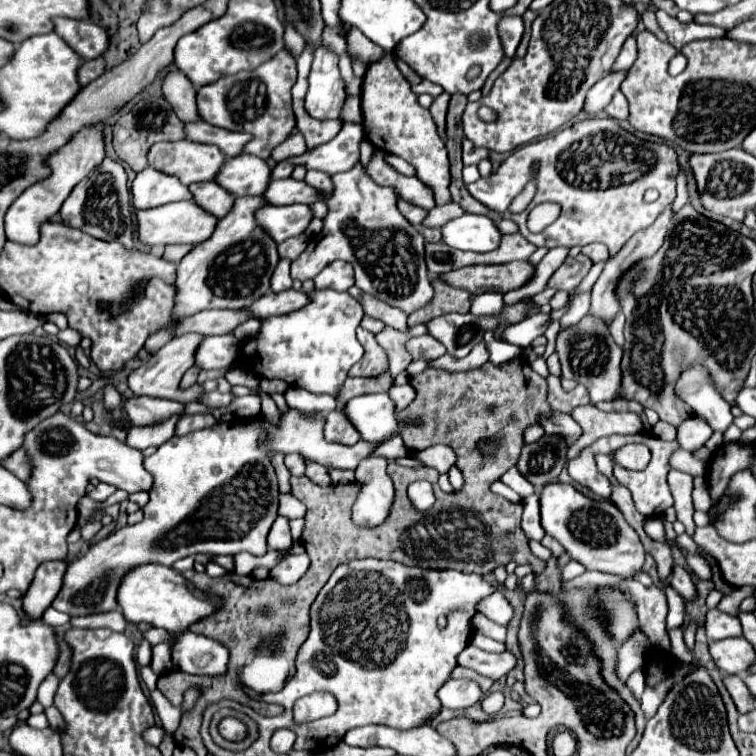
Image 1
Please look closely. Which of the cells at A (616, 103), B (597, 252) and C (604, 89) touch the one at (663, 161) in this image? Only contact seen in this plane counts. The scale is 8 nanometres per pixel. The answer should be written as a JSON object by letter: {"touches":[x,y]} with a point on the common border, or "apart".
{"A":{"touches":[611,117]},"B":{"touches":[601,243]},"C":{"touches":[594,116]}}

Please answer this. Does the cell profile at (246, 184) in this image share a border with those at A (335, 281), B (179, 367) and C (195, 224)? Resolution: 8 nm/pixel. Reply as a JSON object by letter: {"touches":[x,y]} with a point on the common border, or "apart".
{"A":"apart","B":"apart","C":"apart"}

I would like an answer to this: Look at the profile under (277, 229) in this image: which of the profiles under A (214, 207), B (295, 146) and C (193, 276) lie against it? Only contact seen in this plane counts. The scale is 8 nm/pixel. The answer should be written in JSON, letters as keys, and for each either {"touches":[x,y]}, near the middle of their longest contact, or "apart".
{"A":"apart","B":"apart","C":{"touches":[263,227]}}

